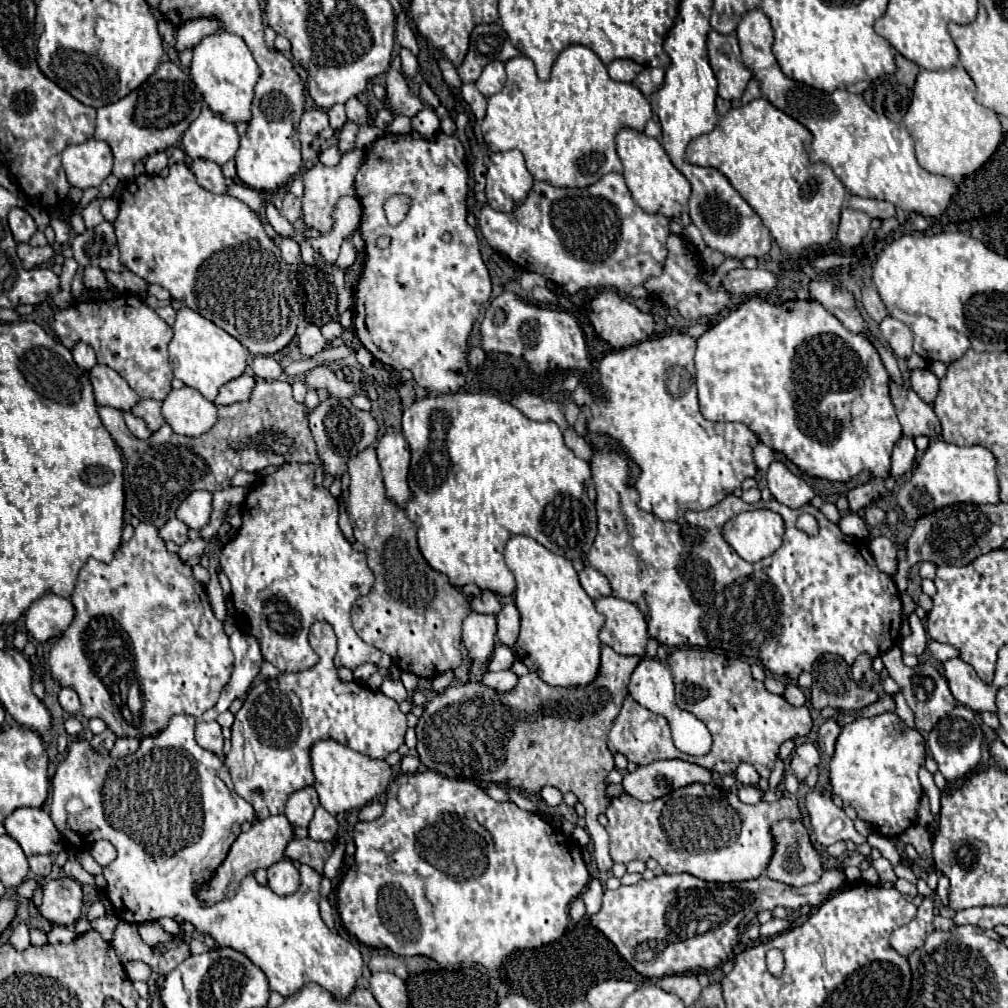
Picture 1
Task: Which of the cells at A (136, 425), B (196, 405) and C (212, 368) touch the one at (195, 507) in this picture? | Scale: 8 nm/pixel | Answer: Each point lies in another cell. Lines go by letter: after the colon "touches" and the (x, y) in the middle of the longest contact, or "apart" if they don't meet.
A: apart
B: apart
C: apart

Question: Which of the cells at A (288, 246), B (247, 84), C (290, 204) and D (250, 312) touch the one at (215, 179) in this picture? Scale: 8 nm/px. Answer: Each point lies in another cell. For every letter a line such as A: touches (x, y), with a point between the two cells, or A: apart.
A: apart
B: apart
C: apart
D: touches (201, 185)

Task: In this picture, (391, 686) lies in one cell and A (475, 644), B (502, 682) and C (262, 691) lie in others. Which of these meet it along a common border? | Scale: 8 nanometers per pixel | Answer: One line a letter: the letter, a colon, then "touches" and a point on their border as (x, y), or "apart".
A: apart
B: apart
C: touches (389, 696)

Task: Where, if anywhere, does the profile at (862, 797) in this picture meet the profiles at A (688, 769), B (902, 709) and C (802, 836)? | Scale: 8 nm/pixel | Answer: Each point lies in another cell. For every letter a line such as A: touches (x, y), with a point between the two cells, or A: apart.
A: apart
B: touches (903, 721)
C: apart

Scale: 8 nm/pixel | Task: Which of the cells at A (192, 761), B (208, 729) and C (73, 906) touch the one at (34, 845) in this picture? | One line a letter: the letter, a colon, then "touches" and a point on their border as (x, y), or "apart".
A: touches (55, 826)
B: apart
C: apart

